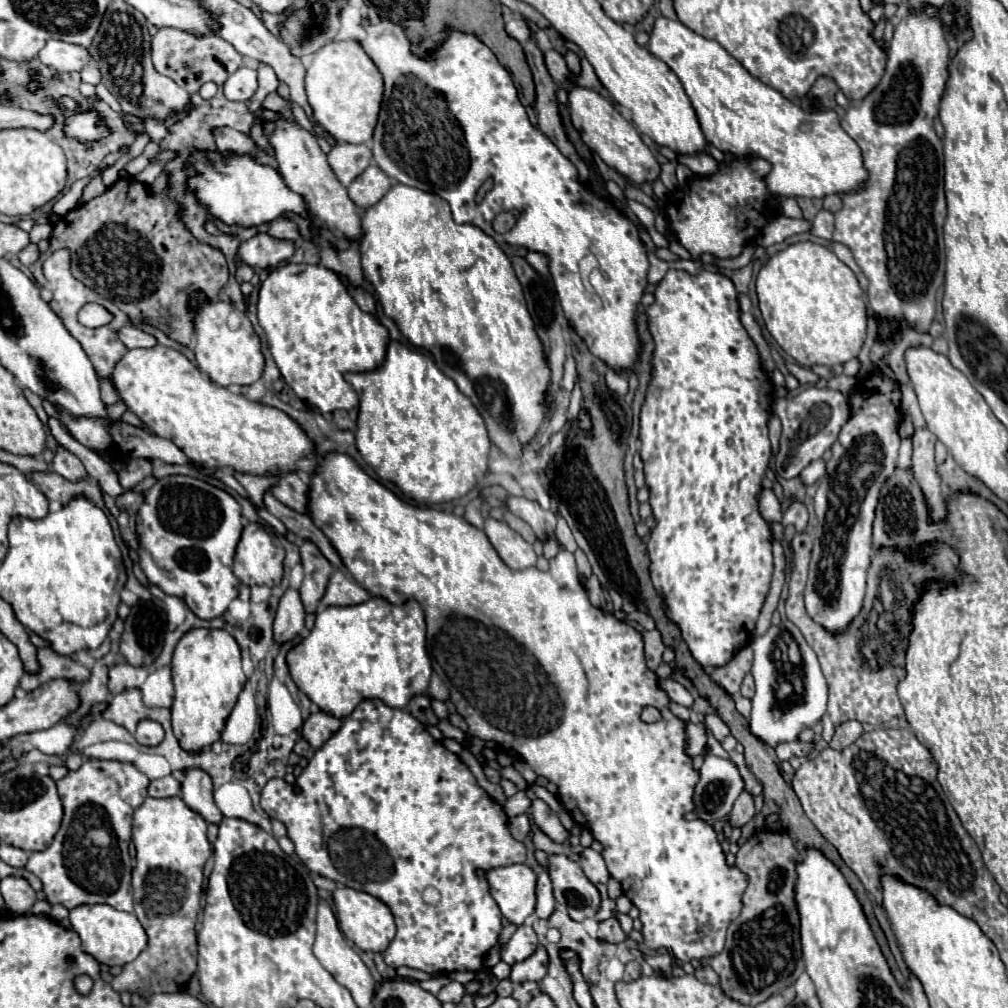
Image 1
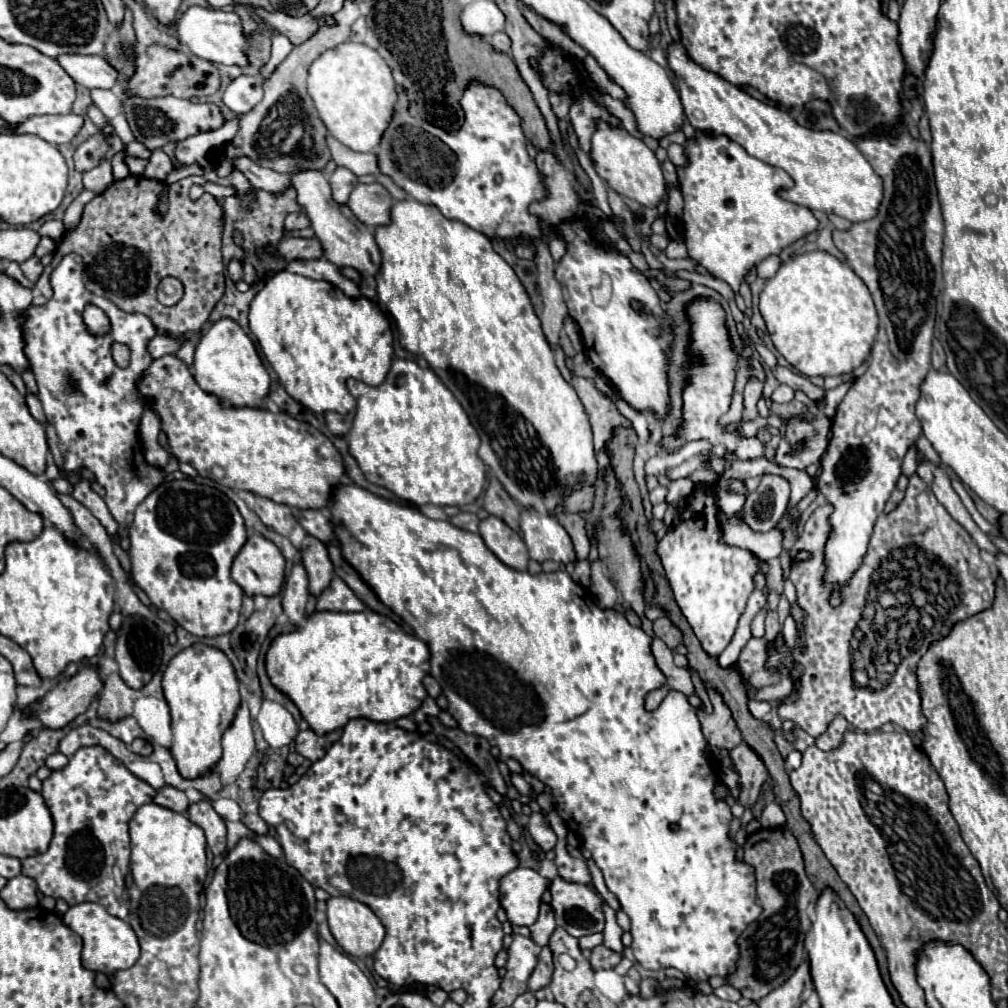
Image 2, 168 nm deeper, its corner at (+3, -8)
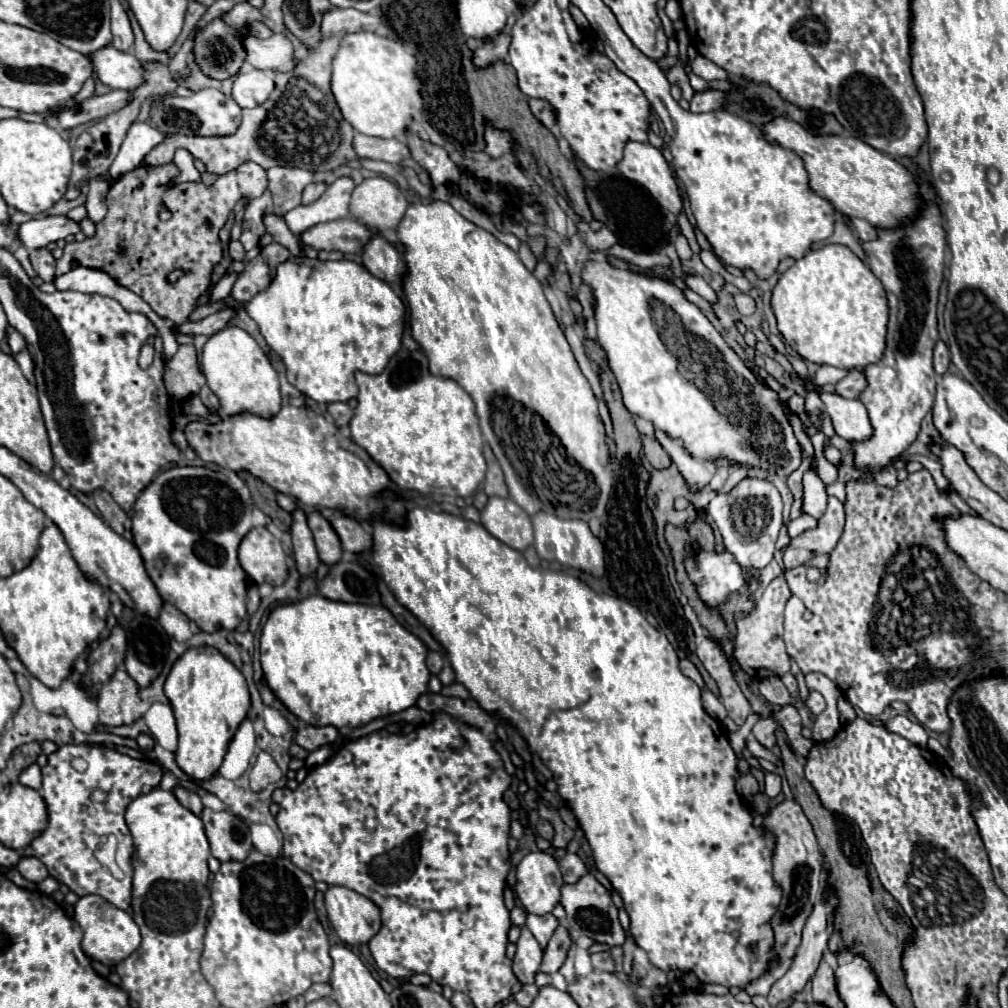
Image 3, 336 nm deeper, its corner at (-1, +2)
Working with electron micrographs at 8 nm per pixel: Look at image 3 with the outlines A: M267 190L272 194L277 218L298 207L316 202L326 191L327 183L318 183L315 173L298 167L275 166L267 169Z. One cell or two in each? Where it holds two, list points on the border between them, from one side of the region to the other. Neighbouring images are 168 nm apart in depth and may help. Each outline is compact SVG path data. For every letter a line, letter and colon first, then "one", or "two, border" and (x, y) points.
A: two, border (315, 180), (302, 190), (301, 204)

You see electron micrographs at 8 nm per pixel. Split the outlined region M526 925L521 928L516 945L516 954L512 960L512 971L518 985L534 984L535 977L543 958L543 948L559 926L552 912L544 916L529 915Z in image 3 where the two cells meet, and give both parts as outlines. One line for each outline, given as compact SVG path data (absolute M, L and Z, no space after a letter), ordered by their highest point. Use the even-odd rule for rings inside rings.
M552 912L544 916L529 915L525 924L540 943L540 947L546 948L550 937L559 926L559 919Z
M526 925L521 928L520 937L515 945L512 971L518 985L534 984L543 958L543 947L540 947L540 943Z

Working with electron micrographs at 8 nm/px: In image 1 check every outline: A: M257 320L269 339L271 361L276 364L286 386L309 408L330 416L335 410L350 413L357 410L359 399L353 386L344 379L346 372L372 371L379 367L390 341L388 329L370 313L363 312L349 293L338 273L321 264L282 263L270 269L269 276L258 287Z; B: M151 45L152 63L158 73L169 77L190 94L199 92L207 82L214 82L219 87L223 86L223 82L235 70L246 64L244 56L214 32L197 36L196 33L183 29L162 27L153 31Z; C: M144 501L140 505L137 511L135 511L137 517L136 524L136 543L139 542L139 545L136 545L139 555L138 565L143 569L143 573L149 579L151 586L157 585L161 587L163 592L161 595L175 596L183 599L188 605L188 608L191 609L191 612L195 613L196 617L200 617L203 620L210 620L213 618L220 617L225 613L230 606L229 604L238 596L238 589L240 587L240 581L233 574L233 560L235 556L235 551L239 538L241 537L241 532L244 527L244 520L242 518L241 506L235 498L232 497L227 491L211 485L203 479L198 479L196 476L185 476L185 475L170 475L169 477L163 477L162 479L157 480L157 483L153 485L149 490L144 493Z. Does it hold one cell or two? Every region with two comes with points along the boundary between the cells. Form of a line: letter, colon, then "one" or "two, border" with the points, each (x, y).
A: one
B: one
C: one

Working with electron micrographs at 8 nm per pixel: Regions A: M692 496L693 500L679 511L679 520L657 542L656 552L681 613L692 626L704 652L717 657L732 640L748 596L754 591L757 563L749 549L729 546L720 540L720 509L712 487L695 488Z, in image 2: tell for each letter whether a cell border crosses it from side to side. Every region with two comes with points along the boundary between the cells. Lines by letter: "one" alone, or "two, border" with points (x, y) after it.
A: one

